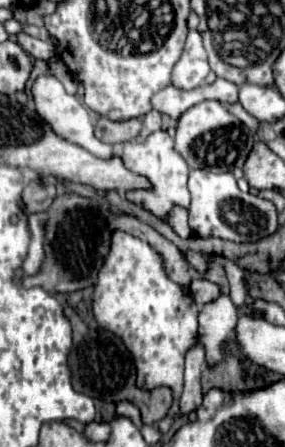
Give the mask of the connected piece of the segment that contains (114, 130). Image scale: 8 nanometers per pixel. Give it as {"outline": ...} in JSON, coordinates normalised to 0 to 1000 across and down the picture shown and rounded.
{"outline":[[[347,262],[333,275],[333,306],[368,320],[439,320],[488,302],[495,266],[432,266],[389,271],[375,262]]]}

